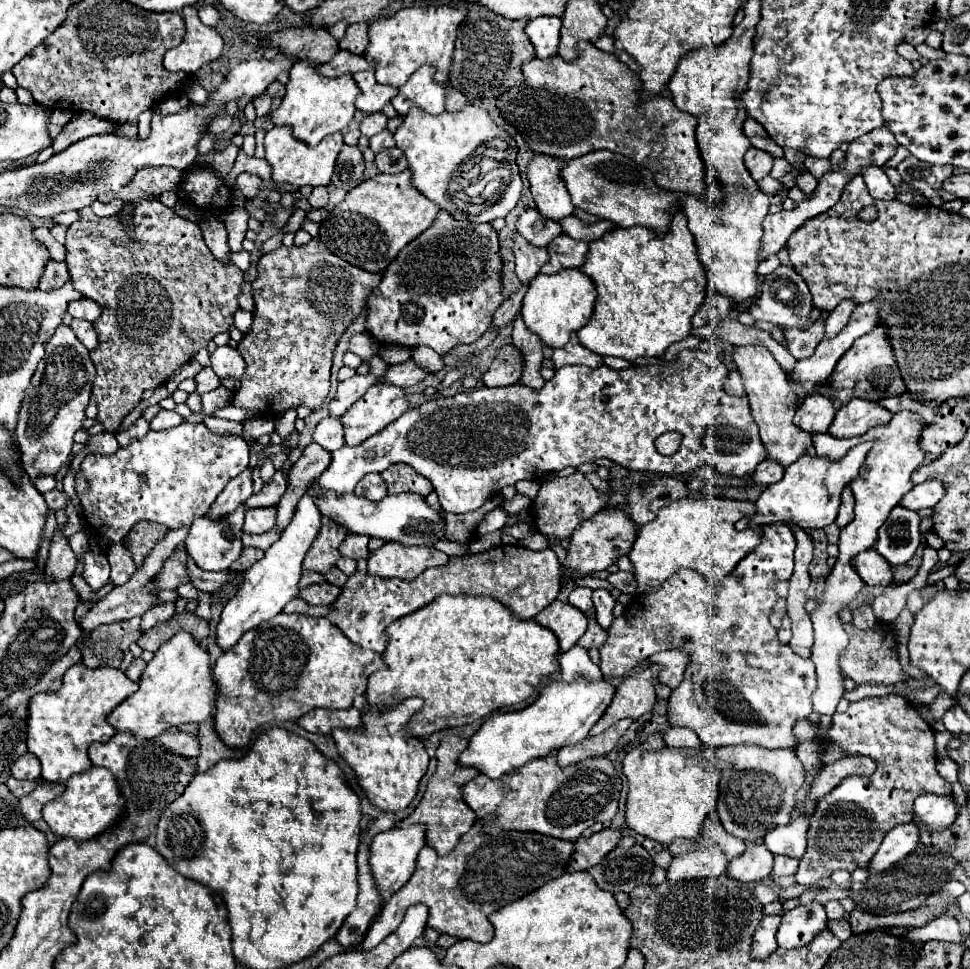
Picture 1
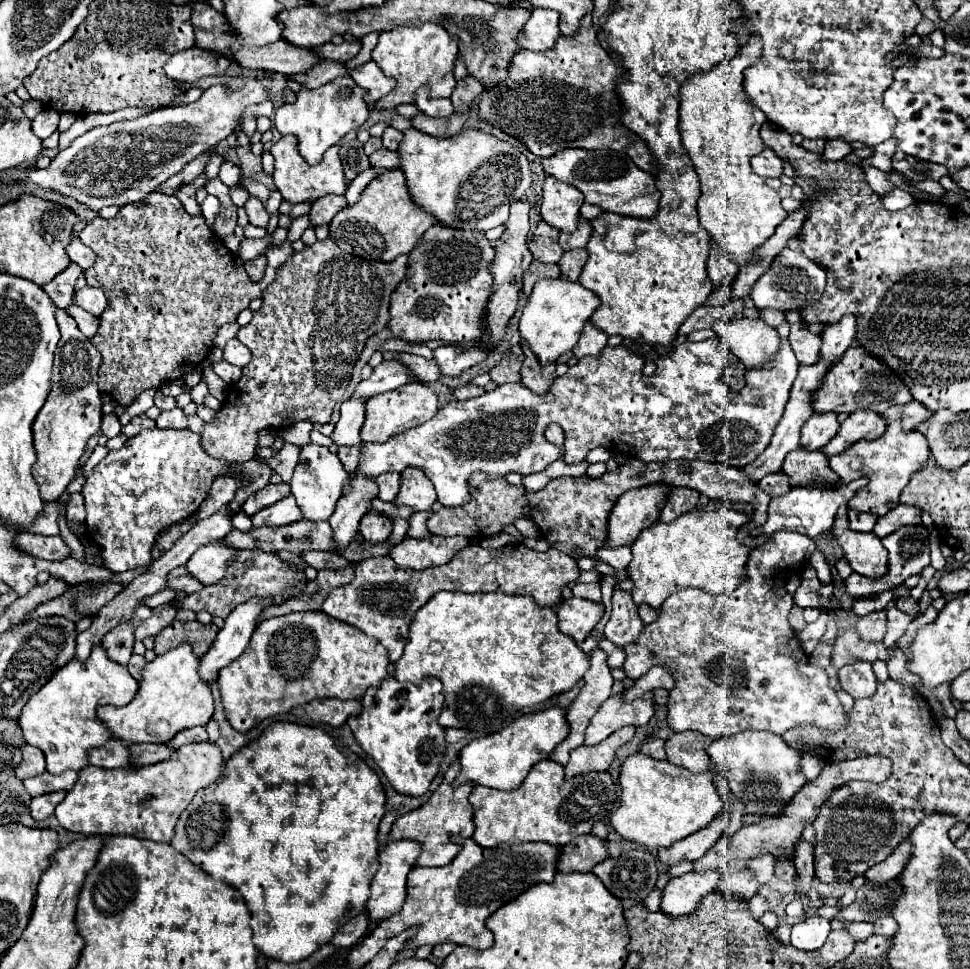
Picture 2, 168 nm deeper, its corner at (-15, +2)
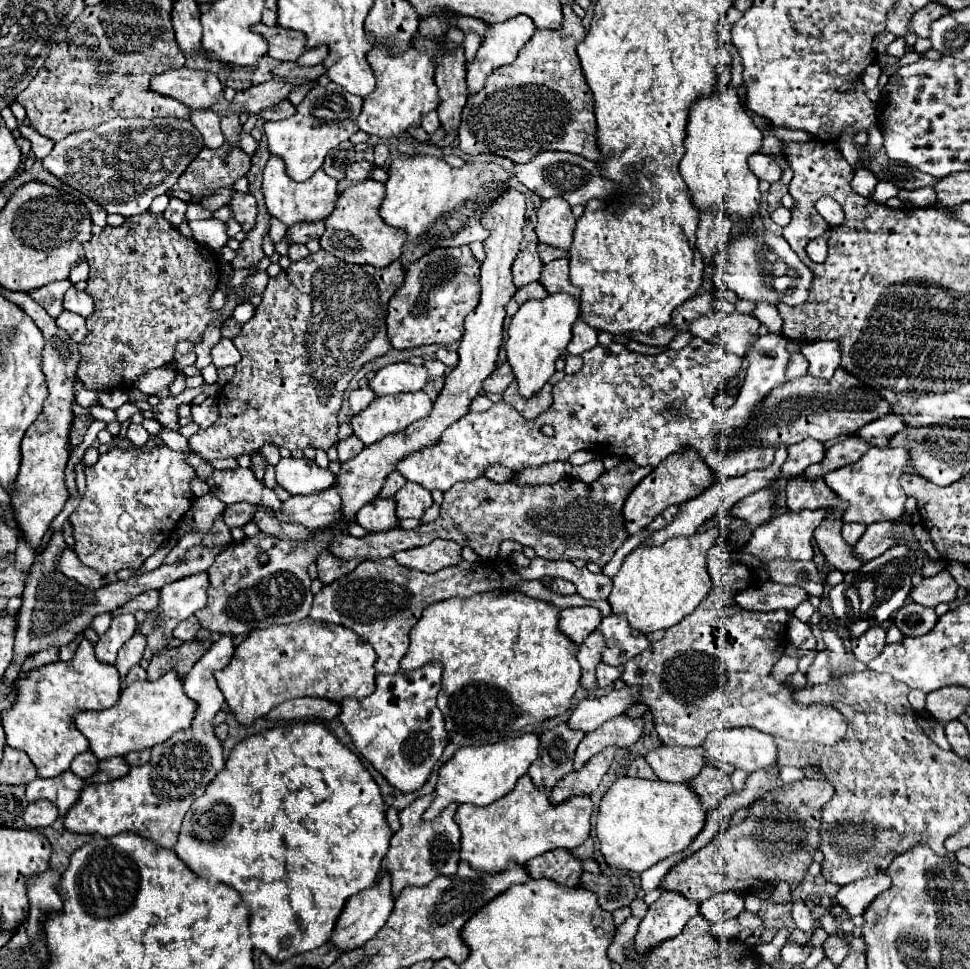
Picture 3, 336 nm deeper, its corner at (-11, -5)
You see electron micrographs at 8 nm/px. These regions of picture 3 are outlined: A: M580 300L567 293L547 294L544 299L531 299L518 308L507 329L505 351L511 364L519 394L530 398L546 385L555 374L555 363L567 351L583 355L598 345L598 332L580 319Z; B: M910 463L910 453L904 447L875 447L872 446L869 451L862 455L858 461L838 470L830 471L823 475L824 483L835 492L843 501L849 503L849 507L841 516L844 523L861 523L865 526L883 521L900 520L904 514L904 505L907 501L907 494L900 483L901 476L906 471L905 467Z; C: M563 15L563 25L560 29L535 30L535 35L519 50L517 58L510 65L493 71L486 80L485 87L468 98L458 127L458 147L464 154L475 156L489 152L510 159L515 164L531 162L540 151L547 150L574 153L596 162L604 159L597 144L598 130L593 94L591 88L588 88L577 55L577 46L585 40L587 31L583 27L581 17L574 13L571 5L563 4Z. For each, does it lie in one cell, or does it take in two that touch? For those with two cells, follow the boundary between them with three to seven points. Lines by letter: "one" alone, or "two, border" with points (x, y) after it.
A: two, border (579, 318), (571, 327), (572, 335), (566, 345), (566, 350)
B: one
C: one

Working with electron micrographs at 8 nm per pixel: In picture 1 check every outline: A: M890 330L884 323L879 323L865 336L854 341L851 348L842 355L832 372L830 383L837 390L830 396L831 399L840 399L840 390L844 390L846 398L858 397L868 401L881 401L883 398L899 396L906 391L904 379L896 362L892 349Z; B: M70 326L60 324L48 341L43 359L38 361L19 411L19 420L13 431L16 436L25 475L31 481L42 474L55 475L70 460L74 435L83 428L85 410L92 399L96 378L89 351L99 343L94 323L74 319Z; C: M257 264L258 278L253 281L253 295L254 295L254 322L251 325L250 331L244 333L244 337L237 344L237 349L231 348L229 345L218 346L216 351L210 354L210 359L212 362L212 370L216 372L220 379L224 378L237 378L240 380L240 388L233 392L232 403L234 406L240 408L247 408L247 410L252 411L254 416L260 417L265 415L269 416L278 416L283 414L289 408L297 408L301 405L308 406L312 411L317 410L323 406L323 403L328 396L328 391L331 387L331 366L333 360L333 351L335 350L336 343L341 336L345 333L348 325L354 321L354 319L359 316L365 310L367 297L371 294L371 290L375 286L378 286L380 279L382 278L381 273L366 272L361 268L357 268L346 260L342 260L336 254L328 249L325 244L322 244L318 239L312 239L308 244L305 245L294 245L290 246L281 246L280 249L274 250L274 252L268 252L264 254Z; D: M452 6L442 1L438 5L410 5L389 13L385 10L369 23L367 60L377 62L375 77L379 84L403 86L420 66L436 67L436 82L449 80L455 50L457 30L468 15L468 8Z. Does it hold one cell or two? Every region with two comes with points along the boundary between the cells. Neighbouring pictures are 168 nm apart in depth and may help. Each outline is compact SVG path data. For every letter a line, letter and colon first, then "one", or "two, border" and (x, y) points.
A: one
B: two, border (69, 326), (75, 337), (88, 351)
C: two, border (237, 349), (237, 352), (246, 364), (245, 370), (239, 379)
D: one

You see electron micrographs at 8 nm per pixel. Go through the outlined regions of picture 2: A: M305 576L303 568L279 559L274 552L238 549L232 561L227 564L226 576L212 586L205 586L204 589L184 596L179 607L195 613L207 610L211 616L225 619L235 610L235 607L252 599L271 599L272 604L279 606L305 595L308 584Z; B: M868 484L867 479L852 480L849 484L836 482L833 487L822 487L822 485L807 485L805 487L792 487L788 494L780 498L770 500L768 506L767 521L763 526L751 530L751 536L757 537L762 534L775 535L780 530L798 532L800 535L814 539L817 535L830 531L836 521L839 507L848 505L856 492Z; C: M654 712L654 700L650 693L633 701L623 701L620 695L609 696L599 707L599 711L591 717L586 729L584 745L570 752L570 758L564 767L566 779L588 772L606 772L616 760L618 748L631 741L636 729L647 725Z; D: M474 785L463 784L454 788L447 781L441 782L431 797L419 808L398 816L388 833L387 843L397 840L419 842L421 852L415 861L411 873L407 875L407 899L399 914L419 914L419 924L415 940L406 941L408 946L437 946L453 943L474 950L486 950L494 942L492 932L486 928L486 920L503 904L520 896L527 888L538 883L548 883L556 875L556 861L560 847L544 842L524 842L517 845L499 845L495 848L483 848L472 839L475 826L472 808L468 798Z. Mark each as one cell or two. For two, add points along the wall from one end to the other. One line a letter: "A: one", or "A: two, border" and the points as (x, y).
A: one
B: one
C: two, border (635, 729), (632, 726), (623, 726), (595, 744), (584, 745)
D: two, border (471, 837), (467, 837), (462, 842), (458, 853), (445, 865), (414, 867)

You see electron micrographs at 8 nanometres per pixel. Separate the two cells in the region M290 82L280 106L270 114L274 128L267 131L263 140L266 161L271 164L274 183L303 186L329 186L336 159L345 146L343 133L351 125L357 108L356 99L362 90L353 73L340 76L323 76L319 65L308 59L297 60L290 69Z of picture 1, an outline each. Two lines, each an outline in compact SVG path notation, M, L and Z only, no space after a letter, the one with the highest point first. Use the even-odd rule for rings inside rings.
M304 59L297 60L289 74L290 82L286 84L284 99L270 114L272 125L291 126L294 137L311 146L316 146L329 134L344 130L348 124L352 126L350 120L353 120L357 110L355 102L362 94L353 73L335 77L323 76L319 65Z
M273 125L272 130L267 131L263 140L266 161L271 164L271 173L274 183L290 183L303 188L303 186L329 186L335 170L336 159L345 146L344 132L334 132L324 137L316 146L306 144L294 137L291 126Z

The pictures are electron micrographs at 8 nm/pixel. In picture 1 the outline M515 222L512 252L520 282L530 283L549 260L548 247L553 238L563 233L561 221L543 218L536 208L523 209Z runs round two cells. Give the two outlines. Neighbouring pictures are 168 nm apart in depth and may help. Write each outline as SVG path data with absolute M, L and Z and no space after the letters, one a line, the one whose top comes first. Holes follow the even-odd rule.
M536 208L523 209L519 216L516 230L534 246L549 247L553 238L563 233L561 221L543 218Z
M518 231L514 232L511 239L516 275L523 284L530 283L540 273L541 266L548 262L548 247L532 245Z

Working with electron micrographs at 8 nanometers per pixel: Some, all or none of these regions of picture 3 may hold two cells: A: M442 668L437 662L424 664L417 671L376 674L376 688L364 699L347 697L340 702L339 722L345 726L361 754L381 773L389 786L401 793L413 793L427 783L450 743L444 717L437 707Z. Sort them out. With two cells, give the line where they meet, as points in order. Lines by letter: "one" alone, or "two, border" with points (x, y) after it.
A: one

